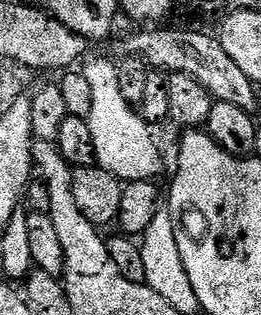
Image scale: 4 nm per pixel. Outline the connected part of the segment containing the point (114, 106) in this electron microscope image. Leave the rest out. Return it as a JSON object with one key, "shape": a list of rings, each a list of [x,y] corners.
{"shape":[[[106,59],[85,68],[84,74],[88,77],[94,94],[94,109],[88,122],[97,147],[97,166],[123,181],[157,180],[157,175],[162,171],[162,155],[150,132],[151,124],[125,99],[122,92],[123,76],[120,73],[118,76],[117,69]]]}

